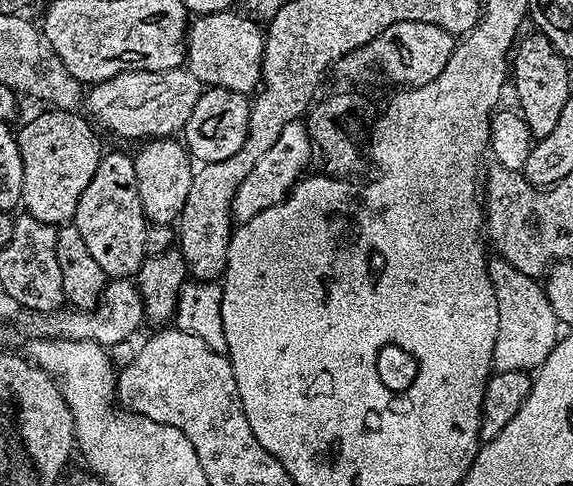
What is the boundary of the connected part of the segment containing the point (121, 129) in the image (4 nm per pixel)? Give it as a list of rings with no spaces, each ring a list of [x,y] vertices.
[[[183,66],[160,72],[122,72],[99,84],[90,85],[88,92],[91,93],[88,96],[86,93],[85,104],[91,107],[90,115],[96,121],[101,120],[111,131],[129,140],[171,138],[182,133],[204,87],[205,85]]]

